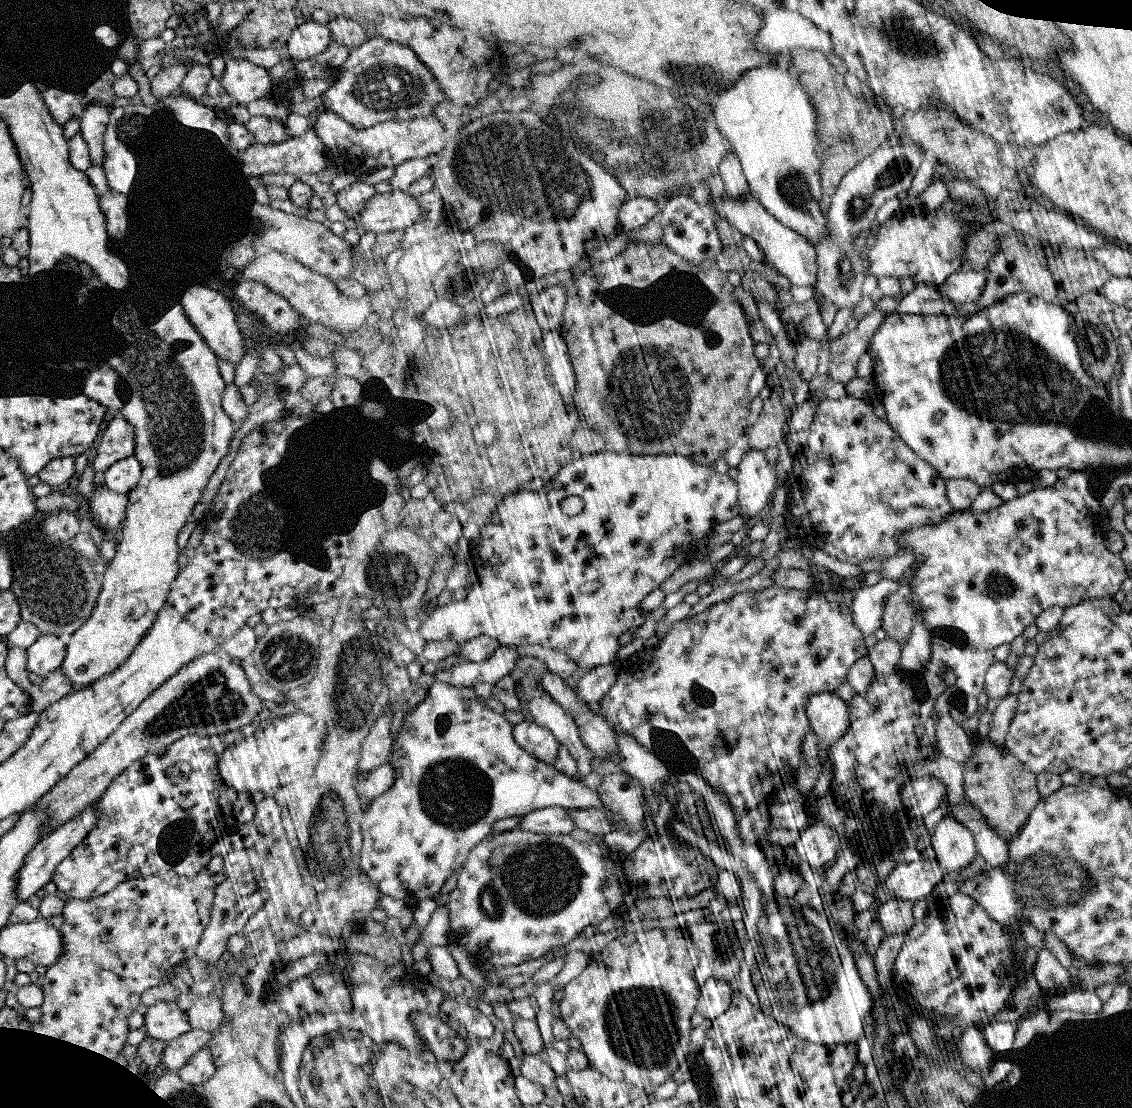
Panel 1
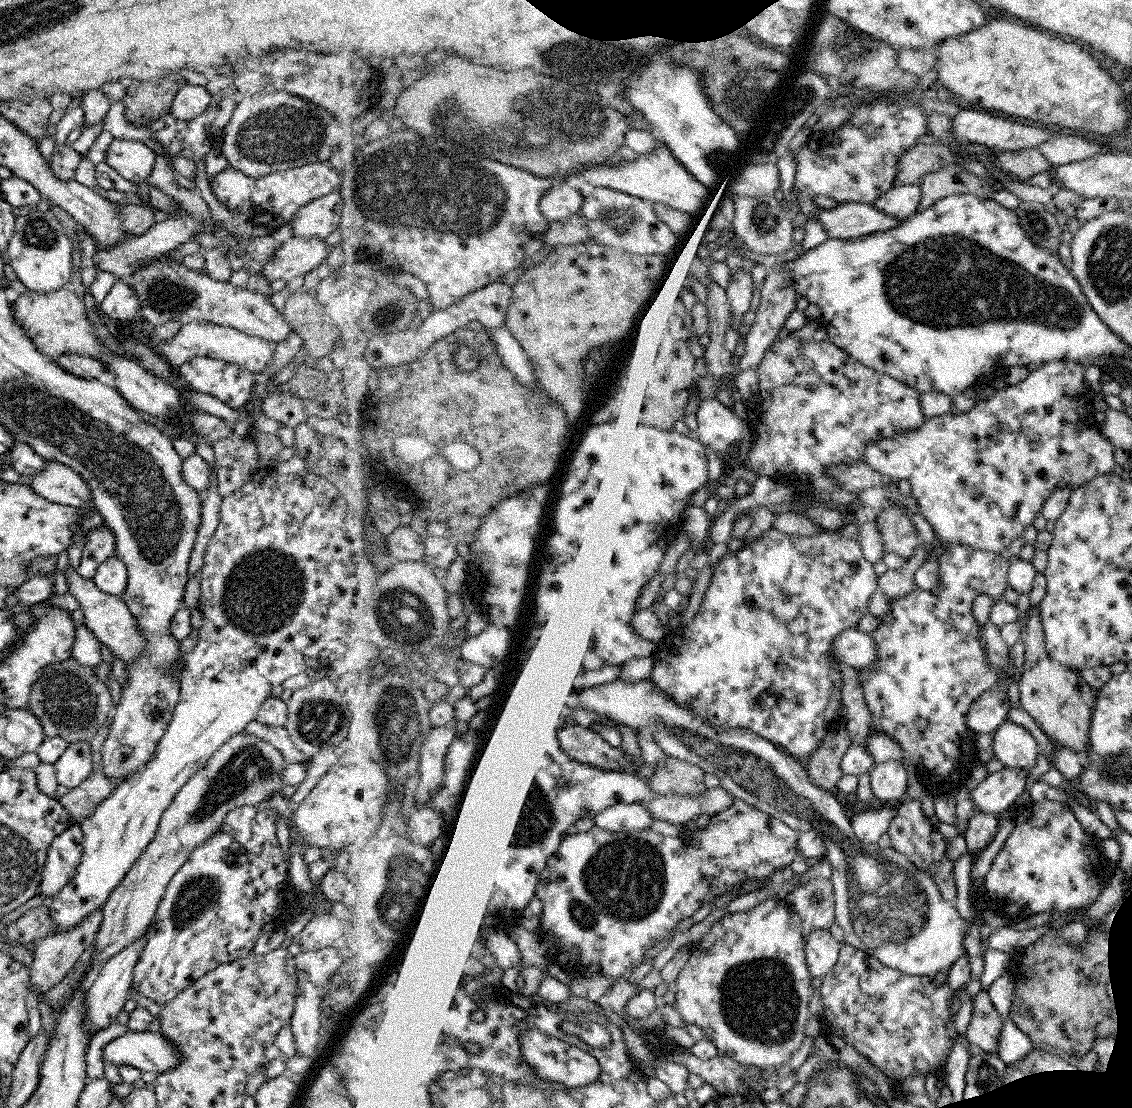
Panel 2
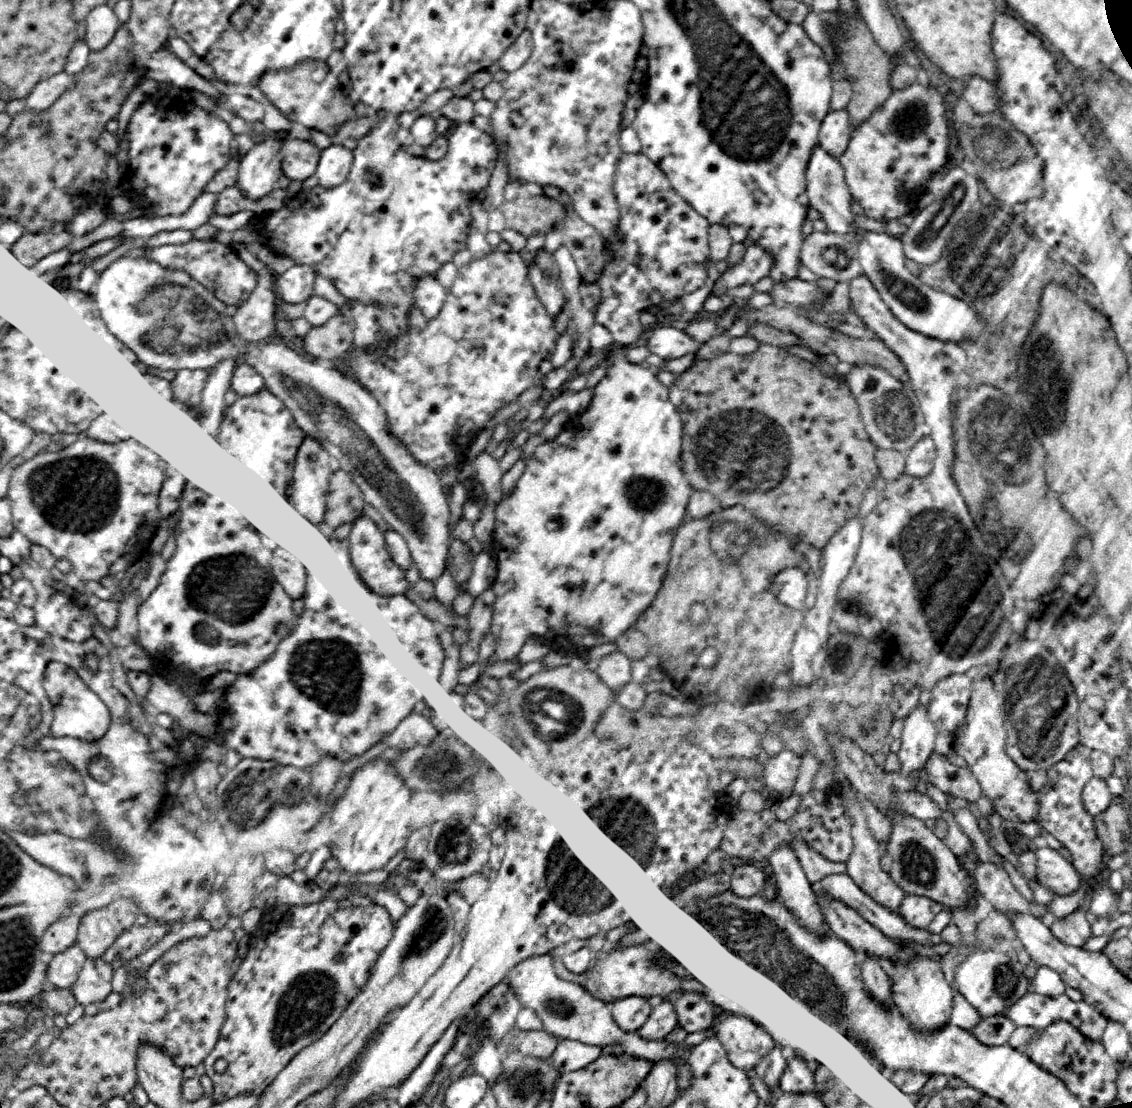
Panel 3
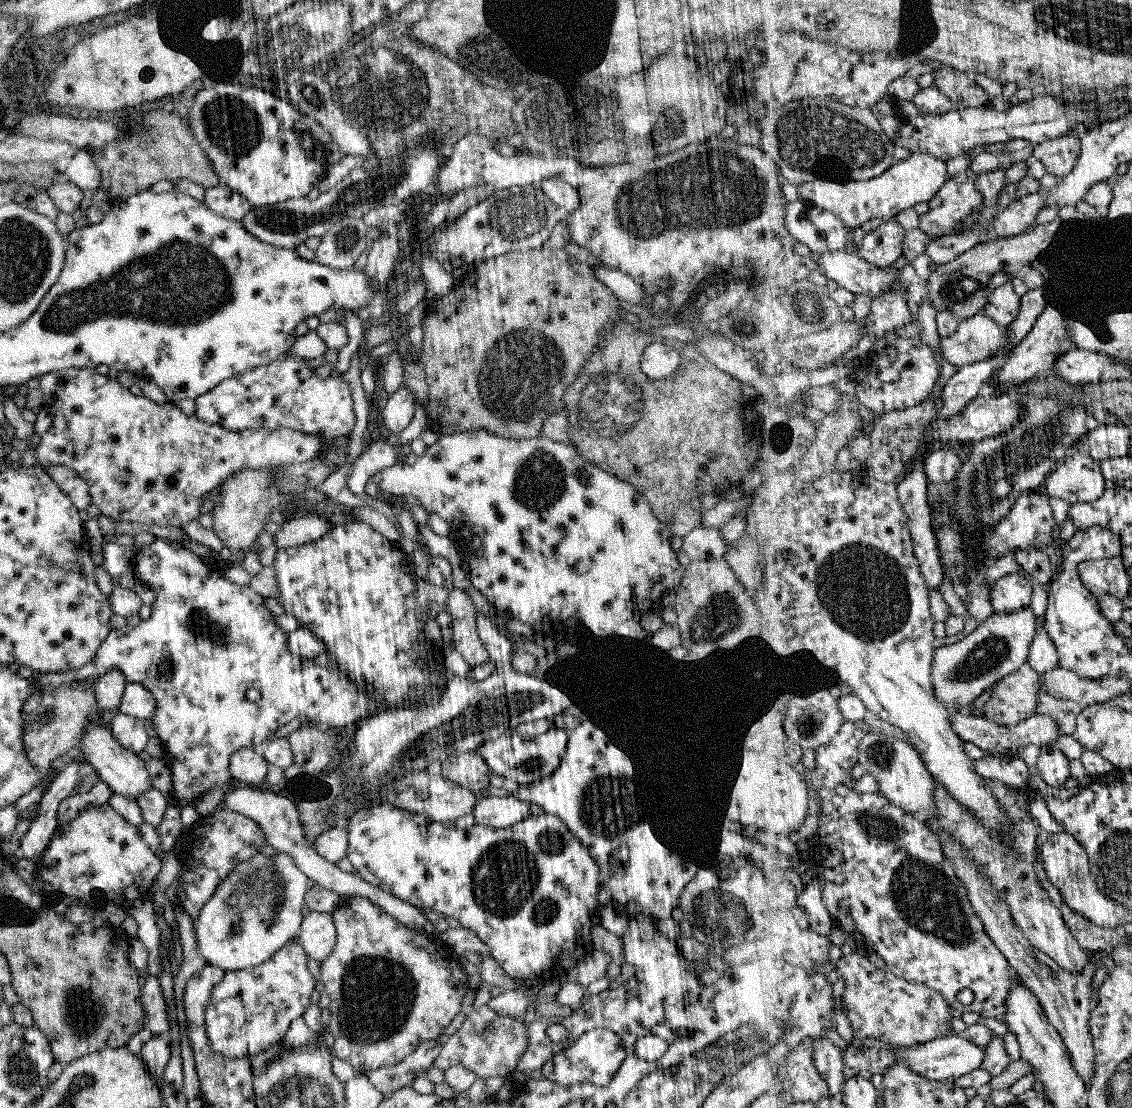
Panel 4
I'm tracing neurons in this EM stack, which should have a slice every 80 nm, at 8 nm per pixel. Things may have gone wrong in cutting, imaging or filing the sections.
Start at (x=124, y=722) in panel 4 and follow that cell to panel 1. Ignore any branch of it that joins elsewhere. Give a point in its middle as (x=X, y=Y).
(x=954, y=844)

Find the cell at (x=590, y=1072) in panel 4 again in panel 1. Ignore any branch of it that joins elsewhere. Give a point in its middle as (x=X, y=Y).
(x=447, y=1046)

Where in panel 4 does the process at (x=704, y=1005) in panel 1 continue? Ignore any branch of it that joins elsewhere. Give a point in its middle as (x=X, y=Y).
(x=316, y=936)

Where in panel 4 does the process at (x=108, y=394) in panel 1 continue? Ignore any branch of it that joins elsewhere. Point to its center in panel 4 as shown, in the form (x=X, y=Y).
(x=1077, y=480)

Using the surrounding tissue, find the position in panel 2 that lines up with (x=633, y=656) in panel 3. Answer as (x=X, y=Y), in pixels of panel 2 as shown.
(x=441, y=528)

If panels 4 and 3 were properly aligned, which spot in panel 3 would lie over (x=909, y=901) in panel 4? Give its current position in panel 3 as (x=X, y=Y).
(x=297, y=986)

